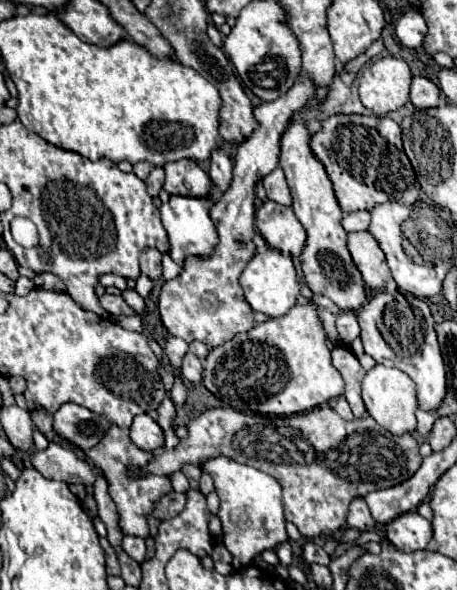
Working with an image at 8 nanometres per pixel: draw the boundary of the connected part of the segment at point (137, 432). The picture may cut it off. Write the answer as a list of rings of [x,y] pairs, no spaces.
[[[143,413],[133,419],[131,441],[143,451],[153,451],[157,447],[163,447],[165,437],[163,437],[163,429],[149,415]]]

